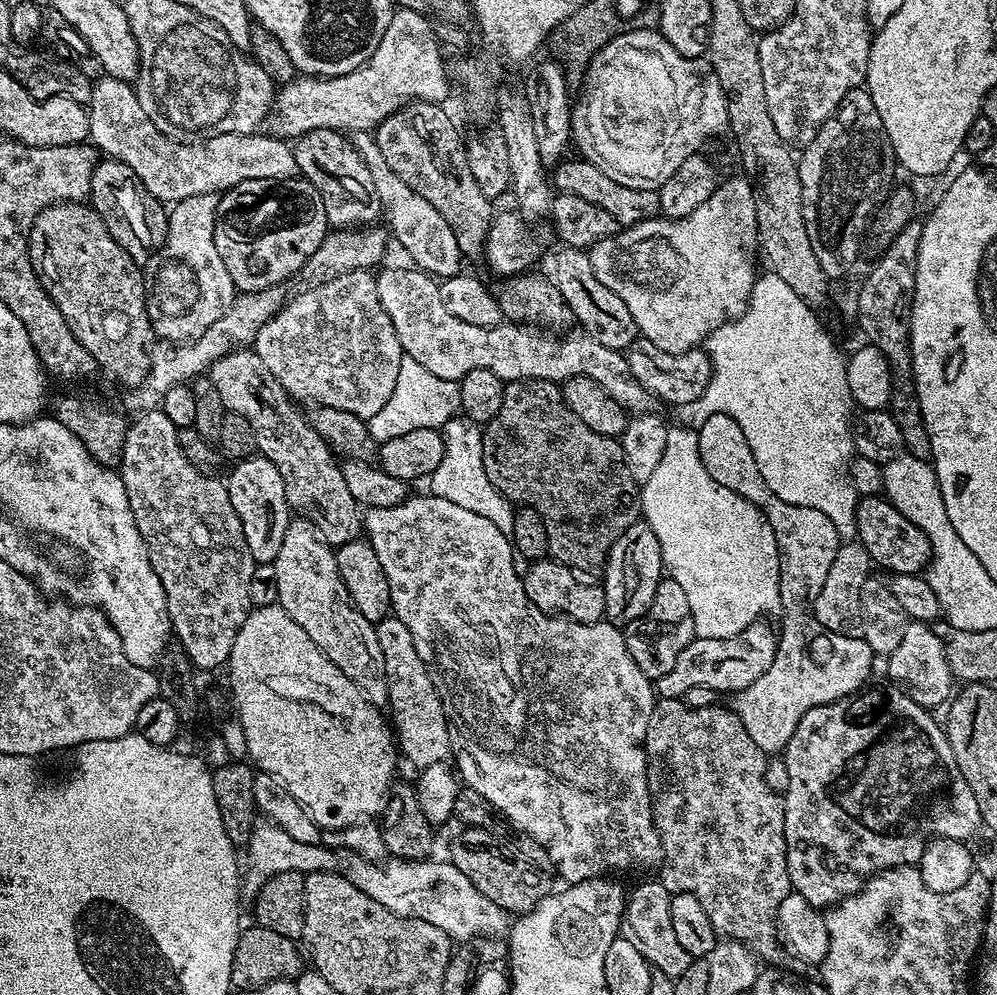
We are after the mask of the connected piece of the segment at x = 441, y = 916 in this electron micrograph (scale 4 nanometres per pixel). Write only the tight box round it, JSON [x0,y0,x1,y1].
[342,854,510,942]

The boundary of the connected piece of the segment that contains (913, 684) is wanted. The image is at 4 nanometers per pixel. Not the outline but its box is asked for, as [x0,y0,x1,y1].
[886,622,954,710]

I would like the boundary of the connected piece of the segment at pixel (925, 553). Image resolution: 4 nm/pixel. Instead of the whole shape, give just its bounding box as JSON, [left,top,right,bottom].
[856,495,932,575]

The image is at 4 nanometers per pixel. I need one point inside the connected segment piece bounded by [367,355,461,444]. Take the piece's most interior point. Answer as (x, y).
(421, 400)

